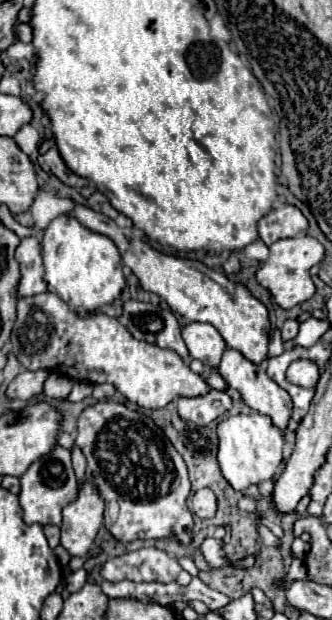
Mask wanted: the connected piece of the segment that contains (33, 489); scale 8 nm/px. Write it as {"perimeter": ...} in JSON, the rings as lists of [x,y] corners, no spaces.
{"perimeter":[[[55,445],[51,453],[45,455],[45,461],[37,459],[35,463],[31,463],[25,475],[21,477],[19,503],[23,509],[23,521],[27,525],[33,525],[33,523],[61,525],[61,509],[75,499],[75,493],[77,493],[77,479],[71,467],[71,453],[69,449]]]}

